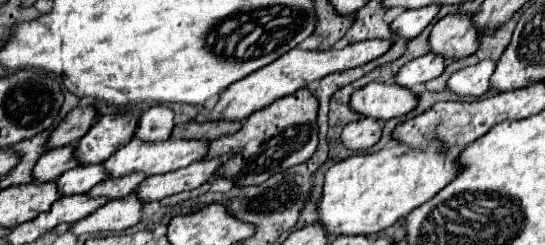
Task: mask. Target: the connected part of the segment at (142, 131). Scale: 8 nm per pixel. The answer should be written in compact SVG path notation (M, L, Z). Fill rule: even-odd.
M162 104L152 106L140 114L134 138L144 140L144 142L168 140L172 128L174 128L174 112Z

